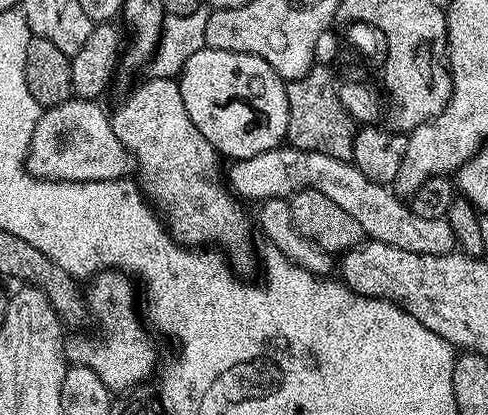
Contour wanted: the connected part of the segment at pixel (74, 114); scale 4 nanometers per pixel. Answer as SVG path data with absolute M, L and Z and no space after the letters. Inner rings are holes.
M72 97L64 101L56 107L48 107L42 112L37 121L37 125L33 129L33 137L31 144L27 150L27 169L32 175L36 175L39 179L55 179L59 183L84 183L85 181L109 181L110 179L122 179L128 174L127 170L132 170L133 160L129 152L125 149L123 142L113 133L113 125L111 124L111 115L102 107L102 102L93 99L81 99Z

